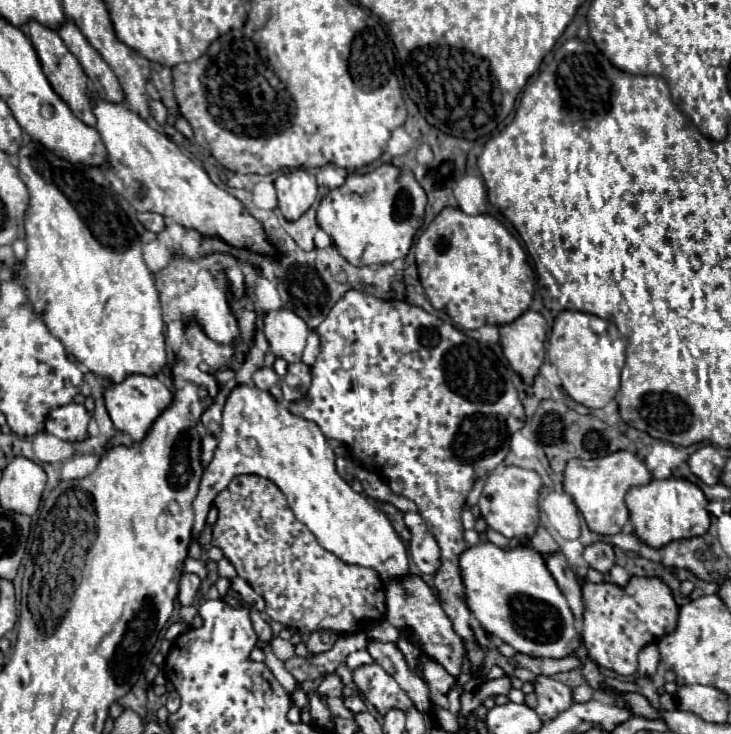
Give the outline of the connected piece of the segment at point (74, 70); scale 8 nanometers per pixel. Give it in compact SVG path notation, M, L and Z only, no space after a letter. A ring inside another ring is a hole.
M28 21L24 31L28 33L28 37L30 37L30 41L32 41L34 49L36 49L36 55L40 59L40 65L42 65L44 75L48 77L52 89L66 101L66 105L72 109L72 113L78 119L82 119L86 125L92 127L96 123L96 119L94 119L92 105L90 105L90 99L88 99L88 79L86 79L84 71L82 71L78 59L70 53L70 49L64 45L64 41L60 39L60 35L54 29L50 29L50 27L46 27L46 25L38 23L38 21Z

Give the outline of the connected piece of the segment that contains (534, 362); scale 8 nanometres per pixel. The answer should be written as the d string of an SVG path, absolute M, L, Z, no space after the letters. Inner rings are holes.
M532 309L522 313L516 321L500 327L502 351L510 361L512 369L526 383L534 381L538 367L546 357L546 331L546 319Z

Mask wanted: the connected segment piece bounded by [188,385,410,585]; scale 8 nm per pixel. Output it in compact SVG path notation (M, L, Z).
M254 385L236 387L226 401L218 447L204 471L200 491L194 499L196 521L192 527L188 557L200 559L200 533L216 495L228 487L232 477L256 473L260 477L268 477L280 487L288 497L288 505L296 519L312 531L326 551L334 553L346 565L360 565L378 571L384 585L392 579L410 575L406 546L390 519L364 494L352 491L352 487L336 473L334 461L336 455L316 423L292 415L270 393L264 393Z

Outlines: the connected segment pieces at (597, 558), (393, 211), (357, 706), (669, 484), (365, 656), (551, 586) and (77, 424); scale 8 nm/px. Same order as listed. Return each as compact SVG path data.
M602 541L592 543L590 547L584 549L584 561L586 561L592 569L596 569L596 571L600 571L600 573L610 571L612 565L614 565L612 545L610 545L610 543L602 543Z
M386 163L364 175L358 175L358 173L348 175L342 187L336 187L322 197L316 219L318 219L318 225L334 239L336 249L346 261L350 261L352 265L382 265L408 255L414 235L424 223L426 203L428 203L426 191L416 181L414 173L410 169L402 169L392 163Z
M352 695L352 697L344 697L344 705L352 711L352 713L362 713L362 711L368 711L366 703L358 697L358 695Z
M654 479L646 485L632 487L626 493L626 507L630 511L630 519L634 523L634 533L640 541L650 547L662 547L674 539L688 539L696 535L704 535L710 527L710 513L706 509L708 499L702 489L688 479Z
M360 649L360 651L350 653L348 659L346 659L346 665L348 665L350 669L356 669L356 667L366 665L366 663L372 663L372 657L370 657L370 653L368 653L366 649Z
M480 543L476 547L466 549L460 555L460 569L466 587L466 605L490 635L502 639L504 643L512 645L518 653L528 657L562 659L578 649L580 637L574 627L574 615L562 591L558 591L558 585L554 583L554 577L550 575L544 557L538 551L528 547L516 547L504 551L492 543Z
M68 403L56 407L48 413L44 421L44 431L52 433L62 441L82 441L88 437L88 411L80 403Z

